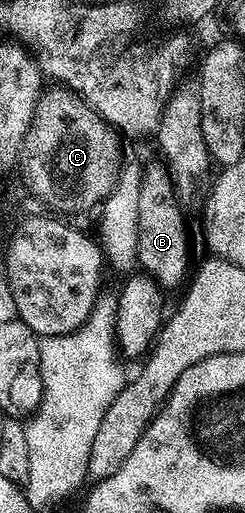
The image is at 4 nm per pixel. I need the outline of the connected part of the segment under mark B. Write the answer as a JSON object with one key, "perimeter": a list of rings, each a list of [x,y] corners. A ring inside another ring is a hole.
{"perimeter":[[[156,160],[142,169],[138,188],[138,248],[136,261],[139,269],[161,288],[176,286],[188,268],[188,230],[184,227],[184,214],[180,211],[176,183],[163,161]]]}

